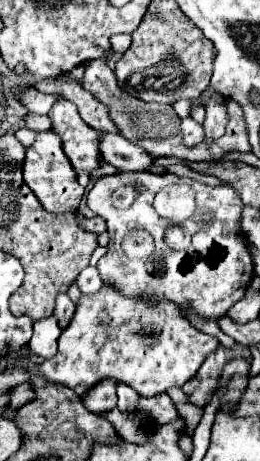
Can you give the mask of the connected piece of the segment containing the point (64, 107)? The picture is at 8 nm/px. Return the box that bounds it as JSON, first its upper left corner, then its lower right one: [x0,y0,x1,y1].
[51,97,99,173]

